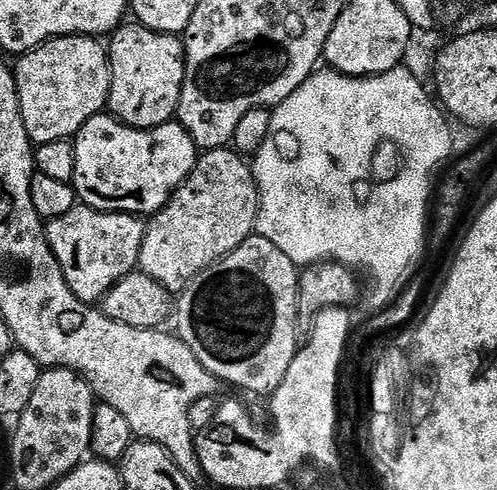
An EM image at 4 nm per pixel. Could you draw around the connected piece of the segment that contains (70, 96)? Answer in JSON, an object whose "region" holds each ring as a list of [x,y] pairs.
{"region":[[[67,40],[52,48],[41,48],[19,60],[23,60],[19,64],[19,72],[23,75],[22,113],[32,129],[52,124],[63,132],[74,133],[100,109],[101,99],[108,97],[107,83],[113,80],[108,57],[105,50],[103,52],[91,40]]]}

